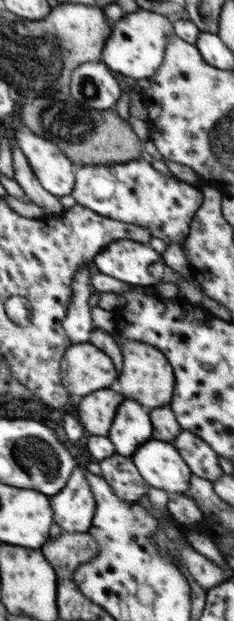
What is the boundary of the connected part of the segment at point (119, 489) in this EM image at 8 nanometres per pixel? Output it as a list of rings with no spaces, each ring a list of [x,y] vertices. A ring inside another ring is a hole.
[[[112,455],[99,462],[101,476],[113,489],[114,495],[126,501],[140,501],[142,495],[148,492],[148,485],[141,475],[138,475],[137,467],[130,459],[124,456]]]

